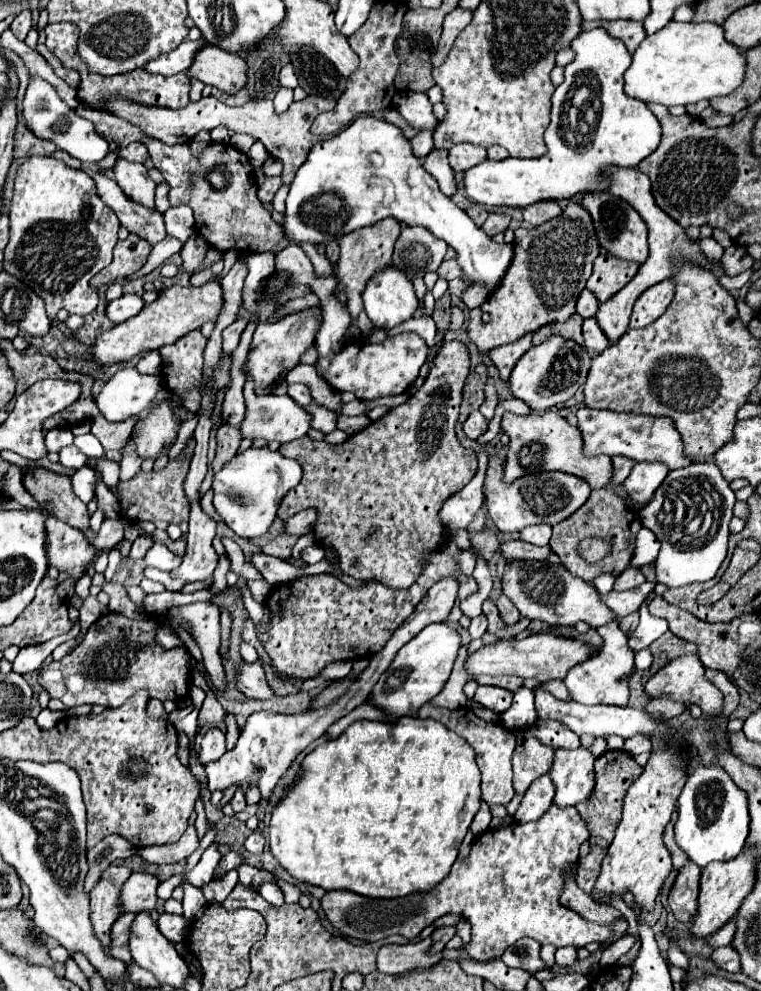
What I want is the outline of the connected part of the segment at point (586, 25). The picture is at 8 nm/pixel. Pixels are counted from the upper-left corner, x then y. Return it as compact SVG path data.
M585 21L581 23L583 31L589 31L596 27L603 27L612 35L624 41L626 49L634 53L634 49L640 45L640 41L646 37L644 27L640 21Z

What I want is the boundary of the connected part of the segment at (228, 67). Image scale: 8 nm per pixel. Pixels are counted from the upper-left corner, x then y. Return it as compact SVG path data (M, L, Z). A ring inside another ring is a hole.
M208 45L194 59L194 65L188 69L188 77L196 77L222 93L236 95L248 81L248 65L236 53Z

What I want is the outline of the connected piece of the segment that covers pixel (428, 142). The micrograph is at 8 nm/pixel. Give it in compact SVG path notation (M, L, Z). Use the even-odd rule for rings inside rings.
M428 129L428 131L420 131L410 143L412 143L412 149L414 149L414 153L416 153L416 157L426 157L432 149L434 149L434 143L432 143L432 129Z

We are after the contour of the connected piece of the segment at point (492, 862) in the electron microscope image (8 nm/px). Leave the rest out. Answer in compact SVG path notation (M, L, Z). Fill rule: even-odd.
M550 807L538 821L525 824L513 823L513 827L500 827L496 831L486 831L480 837L476 837L470 855L464 861L456 861L452 865L450 875L434 887L430 893L414 893L402 899L368 899L350 891L328 891L320 899L320 907L326 915L326 919L344 935L360 941L380 941L388 935L402 935L406 939L416 939L422 929L432 925L438 917L446 913L462 915L472 925L472 937L470 943L464 947L468 957L478 961L490 961L502 957L502 953L514 945L514 941L522 937L536 939L540 945L554 945L554 947L586 947L588 943L596 941L608 941L610 937L622 937L628 929L626 919L616 921L612 927L602 925L590 925L588 921L582 921L582 917L558 903L558 893L564 885L566 871L576 873L576 861L578 861L578 847L588 839L586 823L578 817L576 809L554 809Z

